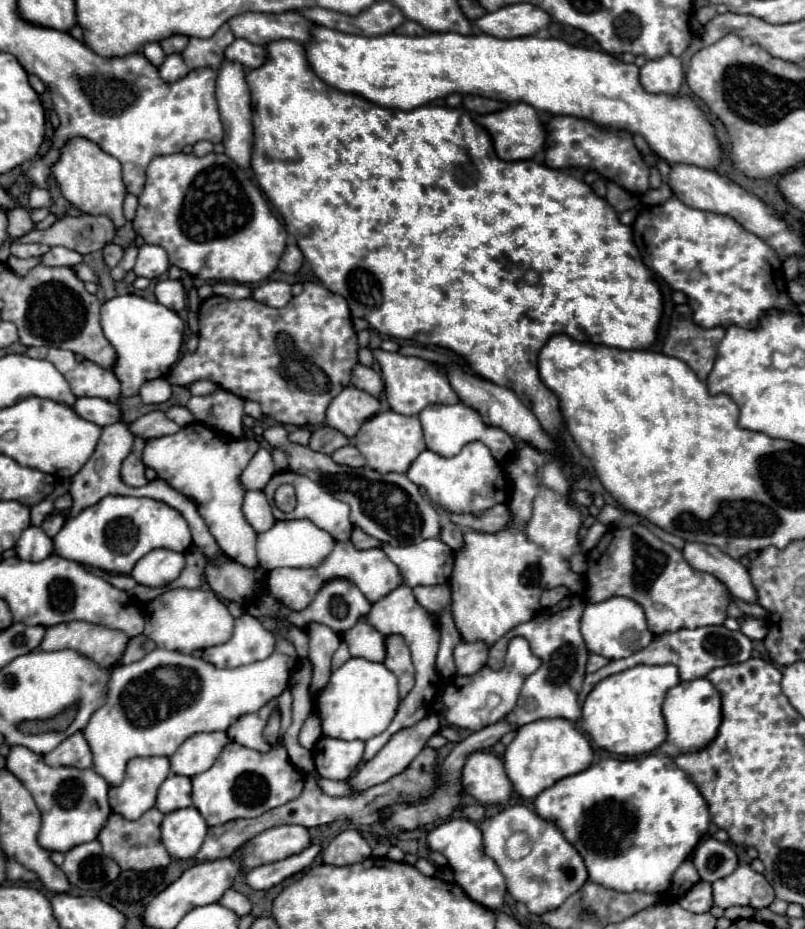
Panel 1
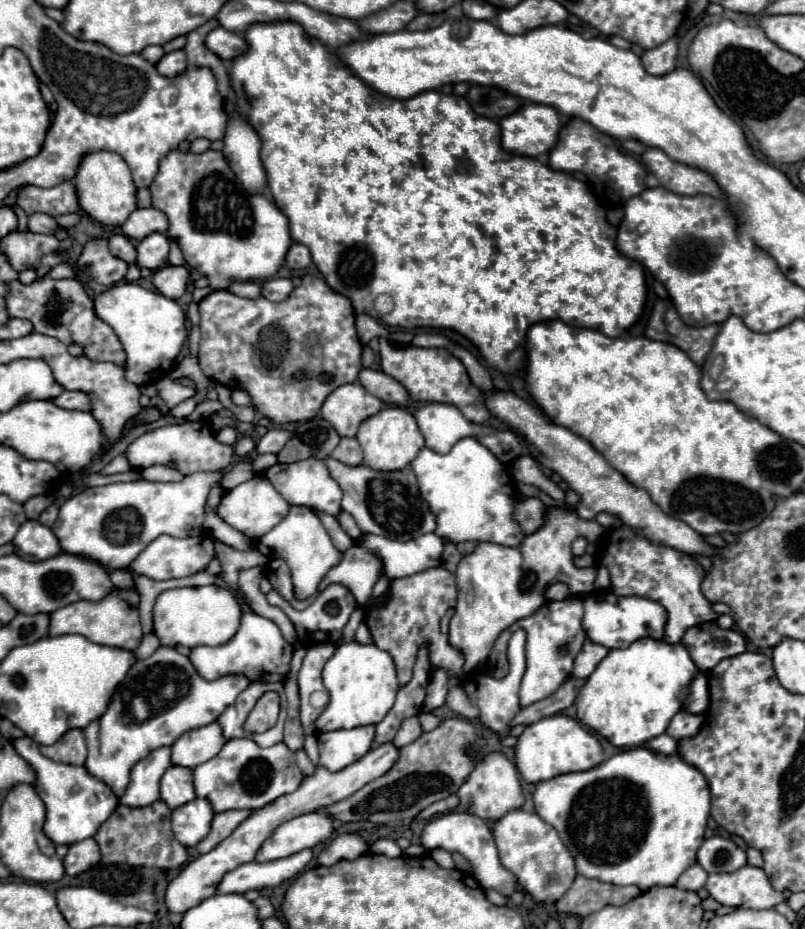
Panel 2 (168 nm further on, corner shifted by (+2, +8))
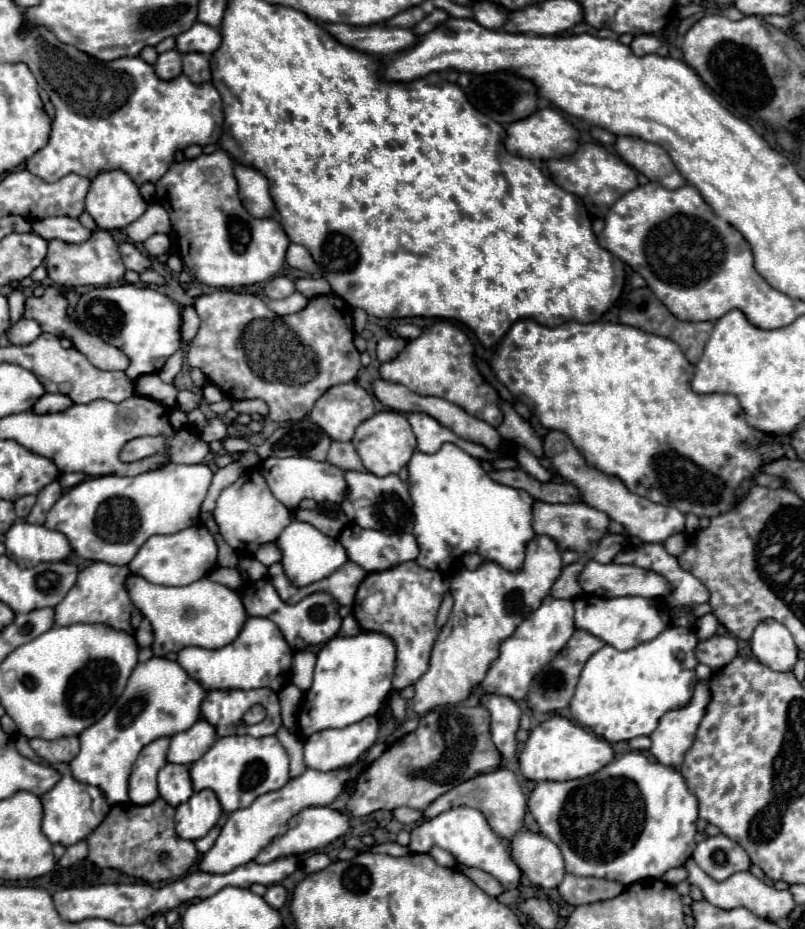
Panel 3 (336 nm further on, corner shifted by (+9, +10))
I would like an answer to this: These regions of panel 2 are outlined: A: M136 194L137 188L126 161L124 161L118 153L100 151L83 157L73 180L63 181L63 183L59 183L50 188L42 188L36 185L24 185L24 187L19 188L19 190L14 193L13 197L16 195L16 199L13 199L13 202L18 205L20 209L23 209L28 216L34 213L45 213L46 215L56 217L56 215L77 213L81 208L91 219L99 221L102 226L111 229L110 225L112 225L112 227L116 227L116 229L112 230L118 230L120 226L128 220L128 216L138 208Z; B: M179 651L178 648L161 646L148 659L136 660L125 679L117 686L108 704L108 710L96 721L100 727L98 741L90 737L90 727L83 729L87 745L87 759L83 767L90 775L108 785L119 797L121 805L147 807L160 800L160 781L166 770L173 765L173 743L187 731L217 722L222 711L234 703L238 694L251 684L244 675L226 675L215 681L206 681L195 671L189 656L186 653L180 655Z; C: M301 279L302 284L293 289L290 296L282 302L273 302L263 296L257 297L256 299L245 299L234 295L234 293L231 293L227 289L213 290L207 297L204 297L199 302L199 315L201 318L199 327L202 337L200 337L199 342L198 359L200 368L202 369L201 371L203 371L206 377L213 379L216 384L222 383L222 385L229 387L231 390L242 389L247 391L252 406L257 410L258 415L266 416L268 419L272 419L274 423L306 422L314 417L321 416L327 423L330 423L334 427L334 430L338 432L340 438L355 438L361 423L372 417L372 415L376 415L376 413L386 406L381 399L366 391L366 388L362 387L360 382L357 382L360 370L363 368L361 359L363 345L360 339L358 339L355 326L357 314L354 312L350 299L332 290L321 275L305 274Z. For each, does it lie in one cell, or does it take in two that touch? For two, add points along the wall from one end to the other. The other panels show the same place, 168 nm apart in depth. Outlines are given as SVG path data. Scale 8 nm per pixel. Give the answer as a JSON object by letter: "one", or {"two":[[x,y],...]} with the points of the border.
{"A":{"two":[[73,180],[78,204],[81,207]]},"B":{"two":[[170,746],[163,745],[154,748],[131,769],[129,772],[129,782],[119,798]]},"C":{"two":[[356,382],[348,382],[338,386],[321,404],[318,412],[319,415]]}}

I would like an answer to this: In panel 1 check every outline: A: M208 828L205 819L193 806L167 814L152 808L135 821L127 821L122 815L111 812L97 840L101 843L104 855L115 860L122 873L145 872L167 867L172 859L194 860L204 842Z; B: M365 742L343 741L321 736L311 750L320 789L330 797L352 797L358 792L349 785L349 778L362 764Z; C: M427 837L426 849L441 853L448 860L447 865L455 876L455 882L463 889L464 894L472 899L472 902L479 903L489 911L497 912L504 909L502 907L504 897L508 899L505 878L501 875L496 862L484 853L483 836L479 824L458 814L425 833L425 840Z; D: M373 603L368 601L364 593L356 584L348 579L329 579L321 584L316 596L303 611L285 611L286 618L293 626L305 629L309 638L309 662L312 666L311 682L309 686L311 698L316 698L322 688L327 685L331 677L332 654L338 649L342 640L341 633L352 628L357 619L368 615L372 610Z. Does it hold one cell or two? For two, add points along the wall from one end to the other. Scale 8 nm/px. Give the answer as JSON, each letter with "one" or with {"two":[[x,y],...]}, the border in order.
{"A":{"two":[[164,814],[159,825],[160,840],[171,859]]},"B":{"two":[[319,778],[333,780],[347,781]]},"C":"one","D":{"two":[[304,628],[311,621],[322,622],[340,634]]}}

